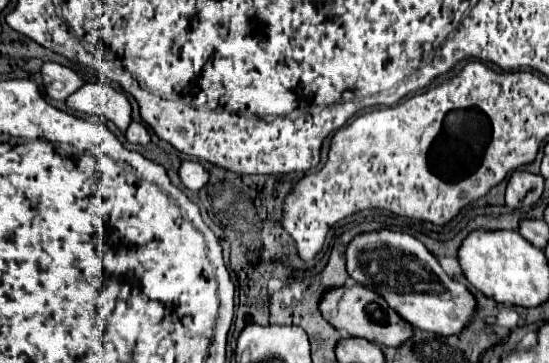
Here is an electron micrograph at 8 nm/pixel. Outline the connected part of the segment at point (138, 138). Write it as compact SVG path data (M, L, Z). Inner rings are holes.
M131 122L129 124L129 128L127 128L127 132L125 132L125 136L127 136L127 140L131 142L131 144L149 144L151 142L151 136L149 136L149 128L147 128L147 124L143 124L143 122Z

